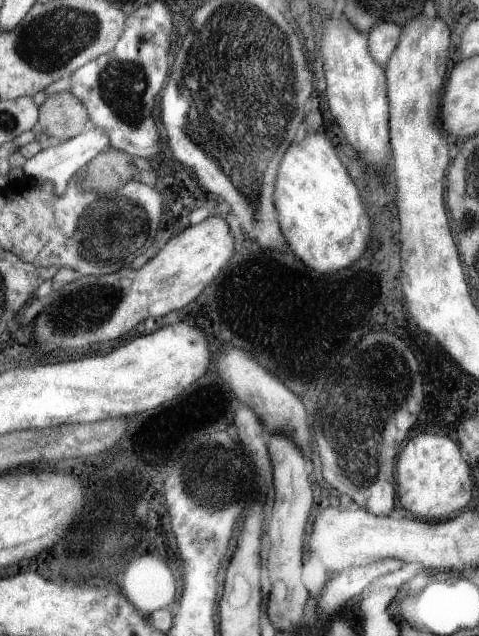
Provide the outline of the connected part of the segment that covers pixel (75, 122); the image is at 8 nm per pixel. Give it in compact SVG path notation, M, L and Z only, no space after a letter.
M72 91L51 94L40 111L37 131L58 137L61 142L75 139L92 125L89 109Z

